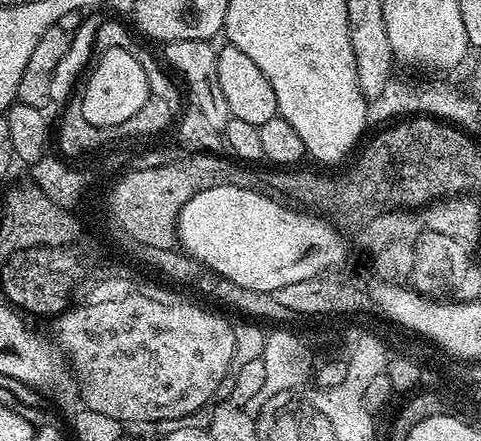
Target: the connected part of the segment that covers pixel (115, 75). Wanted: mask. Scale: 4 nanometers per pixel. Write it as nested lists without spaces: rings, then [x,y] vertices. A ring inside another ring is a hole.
[[[111,48],[98,56],[85,82],[86,87],[80,90],[80,97],[84,117],[88,124],[92,125],[122,124],[135,116],[151,96],[148,76],[144,68],[140,68],[138,61],[129,52],[124,52],[124,48]]]

